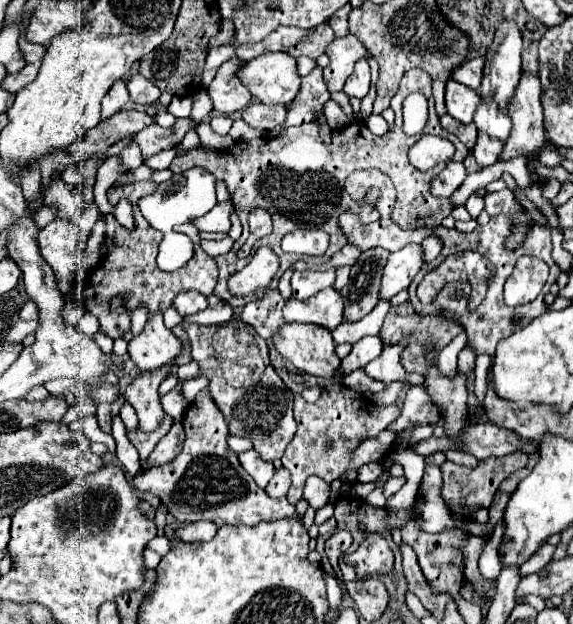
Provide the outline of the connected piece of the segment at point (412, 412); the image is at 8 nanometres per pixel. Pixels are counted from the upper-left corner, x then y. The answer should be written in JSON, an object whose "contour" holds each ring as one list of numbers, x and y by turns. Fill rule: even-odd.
{"contour":[[416,385,410,387,404,399,404,409,400,413,400,417,388,427,388,431,392,433,400,433,402,429,410,427,410,425,436,425,440,421,442,413,438,413,438,405,434,405,434,401,430,401,430,395,426,393,424,385]]}

